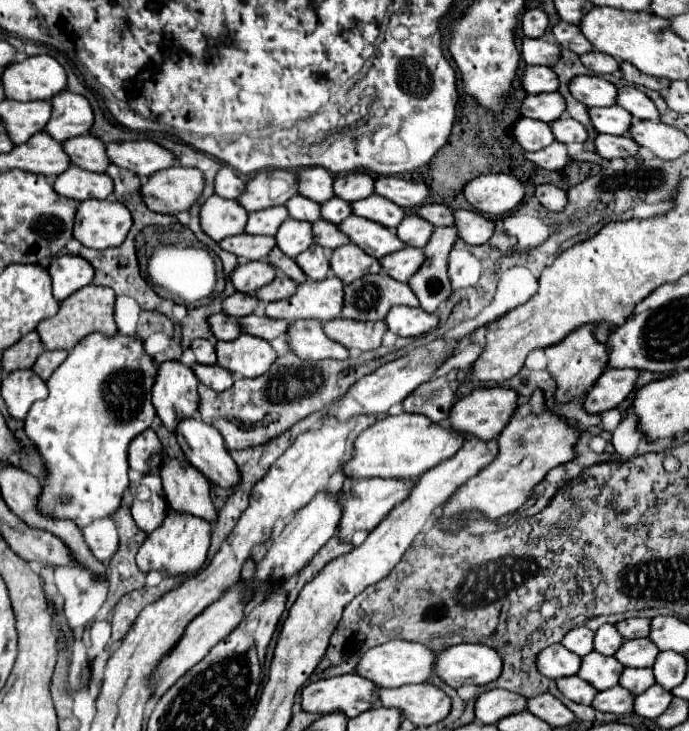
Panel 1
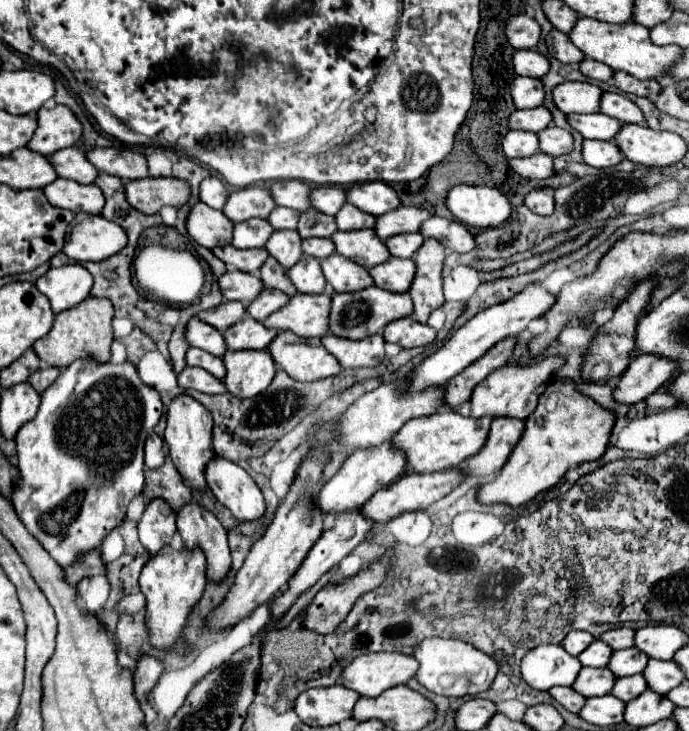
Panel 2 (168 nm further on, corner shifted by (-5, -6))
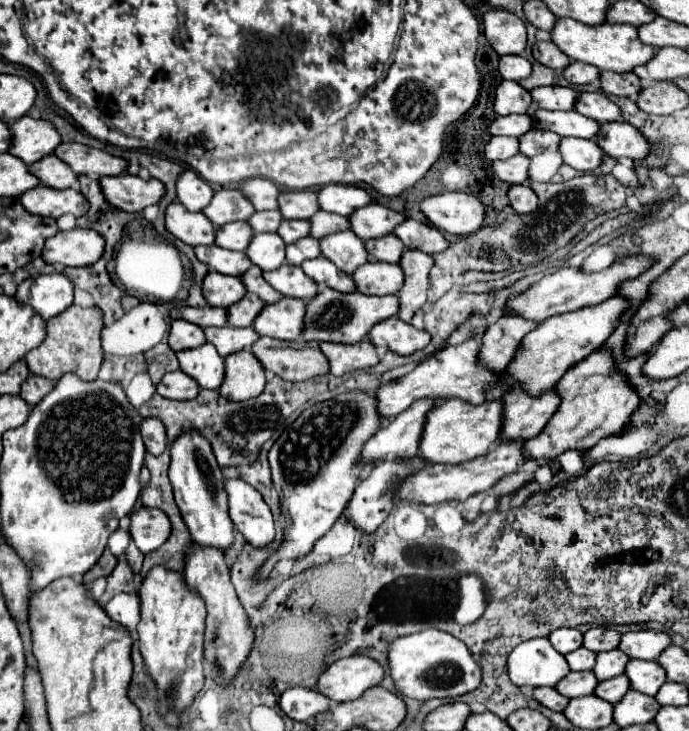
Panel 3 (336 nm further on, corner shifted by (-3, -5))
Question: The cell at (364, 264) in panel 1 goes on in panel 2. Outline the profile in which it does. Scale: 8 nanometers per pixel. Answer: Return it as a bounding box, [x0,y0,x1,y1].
[322,254,374,292]

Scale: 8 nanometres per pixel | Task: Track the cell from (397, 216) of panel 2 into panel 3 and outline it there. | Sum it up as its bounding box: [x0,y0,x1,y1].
[350,203,406,239]

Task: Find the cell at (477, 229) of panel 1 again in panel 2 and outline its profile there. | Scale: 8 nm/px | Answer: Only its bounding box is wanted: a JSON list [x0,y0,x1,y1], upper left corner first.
[420,216,476,252]

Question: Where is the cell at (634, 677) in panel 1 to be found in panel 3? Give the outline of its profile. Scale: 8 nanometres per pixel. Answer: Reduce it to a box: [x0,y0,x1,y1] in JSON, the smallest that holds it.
[594,675,630,705]

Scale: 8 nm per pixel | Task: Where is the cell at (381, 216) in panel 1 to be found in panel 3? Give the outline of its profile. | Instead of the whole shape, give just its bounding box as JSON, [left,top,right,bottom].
[308,211,350,239]

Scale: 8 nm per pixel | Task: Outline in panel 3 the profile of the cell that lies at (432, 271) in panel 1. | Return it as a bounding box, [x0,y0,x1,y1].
[398,249,434,323]

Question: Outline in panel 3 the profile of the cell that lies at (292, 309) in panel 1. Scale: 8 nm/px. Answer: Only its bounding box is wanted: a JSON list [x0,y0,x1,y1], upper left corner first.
[254,297,306,341]

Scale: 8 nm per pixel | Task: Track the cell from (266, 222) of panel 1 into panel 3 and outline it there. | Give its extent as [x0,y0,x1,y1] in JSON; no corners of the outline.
[216,221,254,251]

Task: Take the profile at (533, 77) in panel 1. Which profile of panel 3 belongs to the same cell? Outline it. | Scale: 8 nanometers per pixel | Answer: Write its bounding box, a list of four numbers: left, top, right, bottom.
[494,81,532,115]

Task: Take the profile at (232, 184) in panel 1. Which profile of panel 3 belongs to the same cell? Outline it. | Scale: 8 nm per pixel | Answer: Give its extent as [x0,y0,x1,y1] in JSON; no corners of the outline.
[176,169,214,211]

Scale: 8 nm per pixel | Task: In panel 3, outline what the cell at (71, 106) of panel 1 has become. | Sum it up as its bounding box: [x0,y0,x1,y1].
[8,115,60,165]

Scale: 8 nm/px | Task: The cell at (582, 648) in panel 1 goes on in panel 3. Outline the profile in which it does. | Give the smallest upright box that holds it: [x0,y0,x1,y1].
[548,629,582,655]

